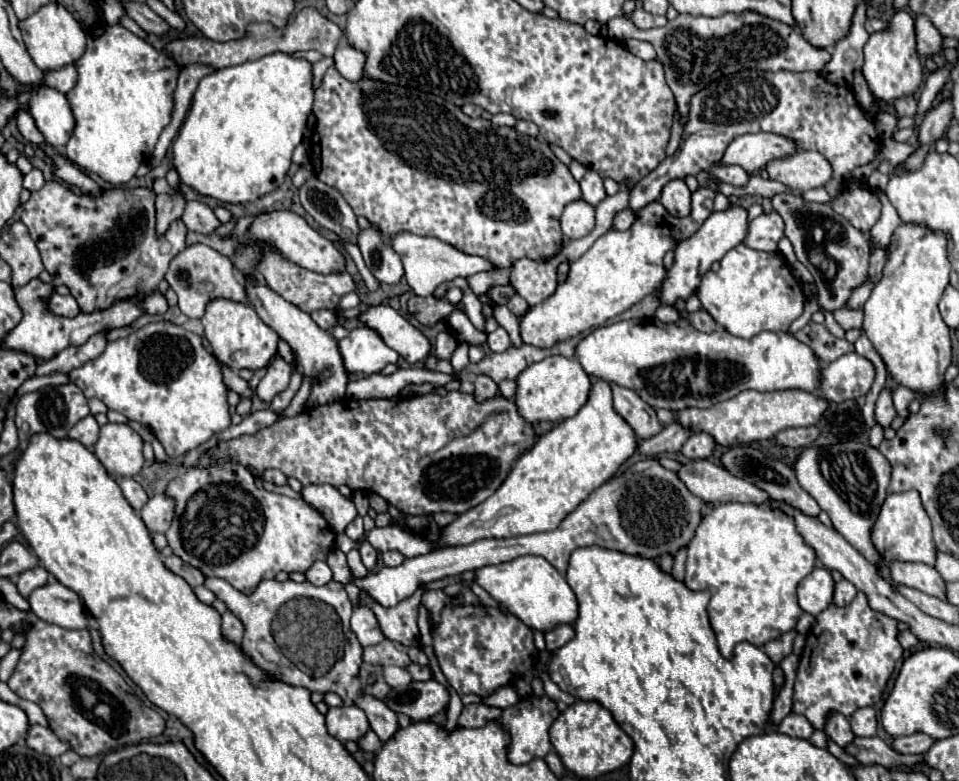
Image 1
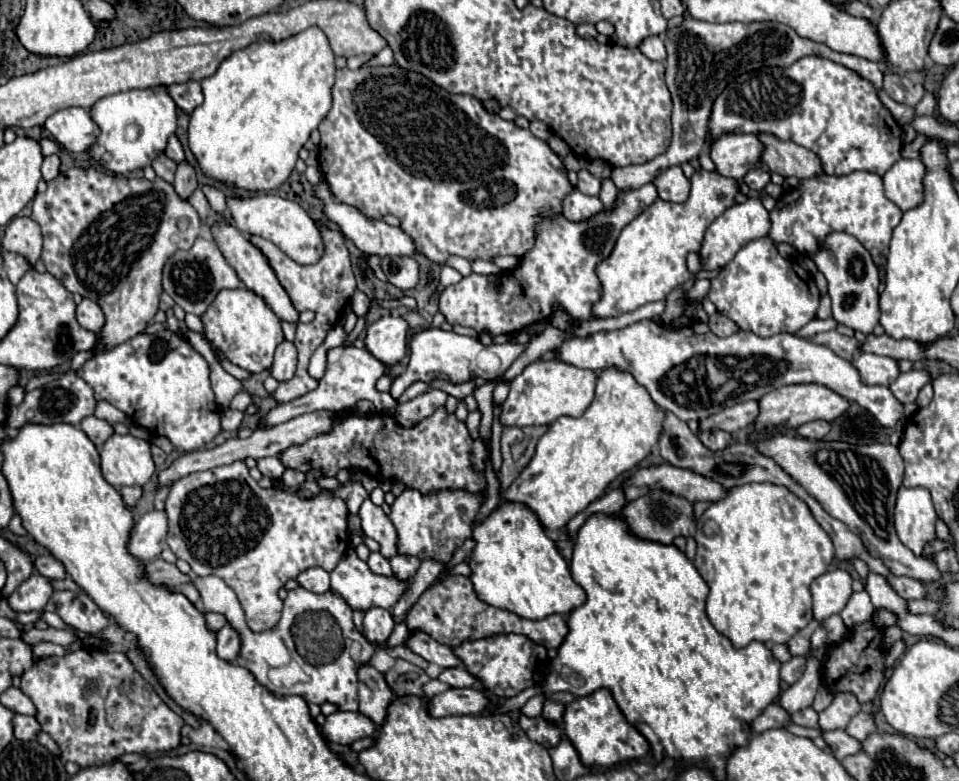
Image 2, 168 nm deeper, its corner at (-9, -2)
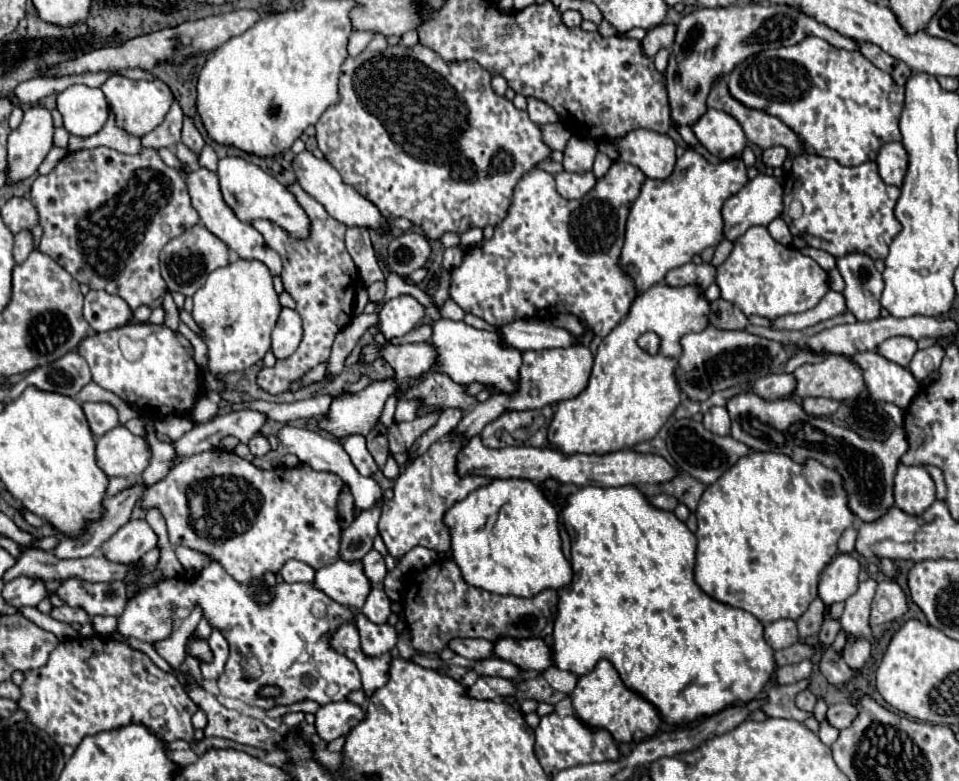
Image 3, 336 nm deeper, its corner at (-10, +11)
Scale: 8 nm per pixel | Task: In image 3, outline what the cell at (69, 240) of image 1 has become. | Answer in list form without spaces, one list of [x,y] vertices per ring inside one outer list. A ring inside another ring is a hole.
[[[99,146],[99,148],[91,148],[91,150],[79,150],[79,152],[69,152],[47,176],[37,176],[37,180],[33,182],[33,188],[31,188],[31,202],[33,206],[37,208],[39,212],[39,224],[43,226],[43,238],[41,238],[41,246],[39,250],[47,256],[51,256],[57,264],[61,264],[75,280],[85,280],[89,282],[89,286],[95,290],[105,290],[109,294],[115,294],[119,298],[123,298],[131,310],[137,310],[141,304],[147,304],[151,306],[153,300],[161,298],[165,292],[167,292],[167,284],[163,282],[161,274],[159,274],[159,252],[163,250],[163,246],[173,238],[173,236],[181,236],[187,226],[195,226],[199,222],[199,214],[197,210],[191,206],[191,198],[189,198],[189,192],[187,192],[187,184],[185,184],[185,178],[177,172],[177,170],[171,170],[157,154],[157,150],[151,150],[151,148],[143,148],[141,154],[137,156],[129,156],[129,154],[121,154],[113,148],[105,148],[105,146]]]

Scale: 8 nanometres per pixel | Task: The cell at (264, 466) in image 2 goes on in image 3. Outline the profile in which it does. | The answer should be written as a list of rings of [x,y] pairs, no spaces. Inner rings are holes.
[[[253,436],[247,446],[249,446],[249,450],[253,452],[253,456],[265,456],[267,452],[271,452],[271,444],[269,444],[269,440],[263,438],[263,436]]]

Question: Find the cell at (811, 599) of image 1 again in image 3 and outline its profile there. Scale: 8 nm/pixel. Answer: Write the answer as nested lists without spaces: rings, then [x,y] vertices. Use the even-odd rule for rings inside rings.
[[[837,554],[823,570],[819,580],[819,598],[825,606],[843,602],[857,590],[859,562],[851,554]]]

